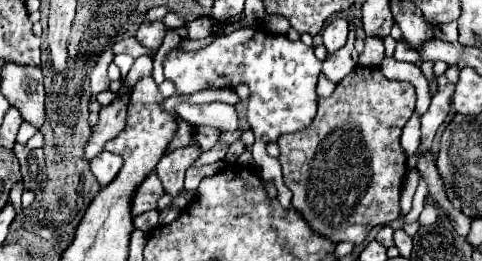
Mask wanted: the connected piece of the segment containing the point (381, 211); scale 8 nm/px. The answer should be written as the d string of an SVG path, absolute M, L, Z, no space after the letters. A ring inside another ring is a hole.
M356 67L344 77L334 93L320 99L318 113L308 129L302 133L290 133L278 139L280 165L284 173L284 185L292 191L292 207L312 227L314 233L330 239L332 243L348 241L360 245L368 231L376 225L388 225L400 215L400 193L406 177L406 155L400 147L400 133L416 107L416 89L408 81L390 81L378 67ZM292 149L306 153L302 165L290 163L288 155Z

